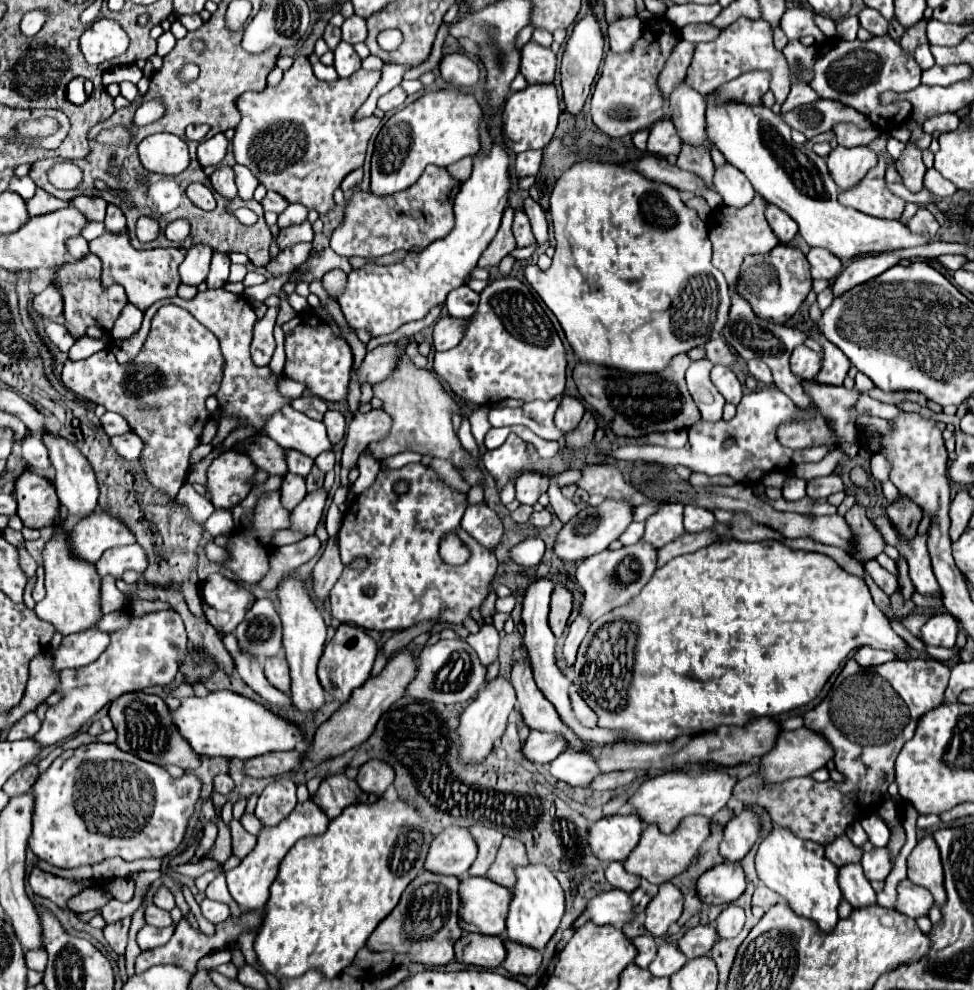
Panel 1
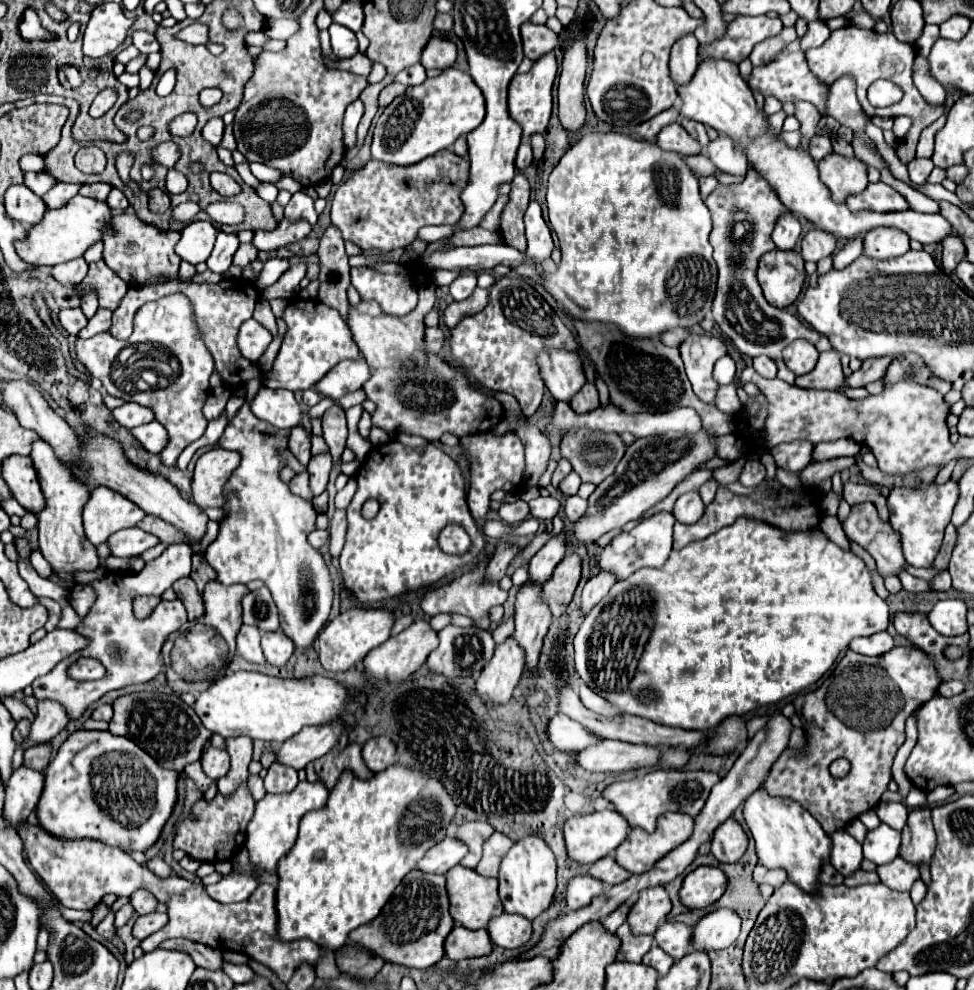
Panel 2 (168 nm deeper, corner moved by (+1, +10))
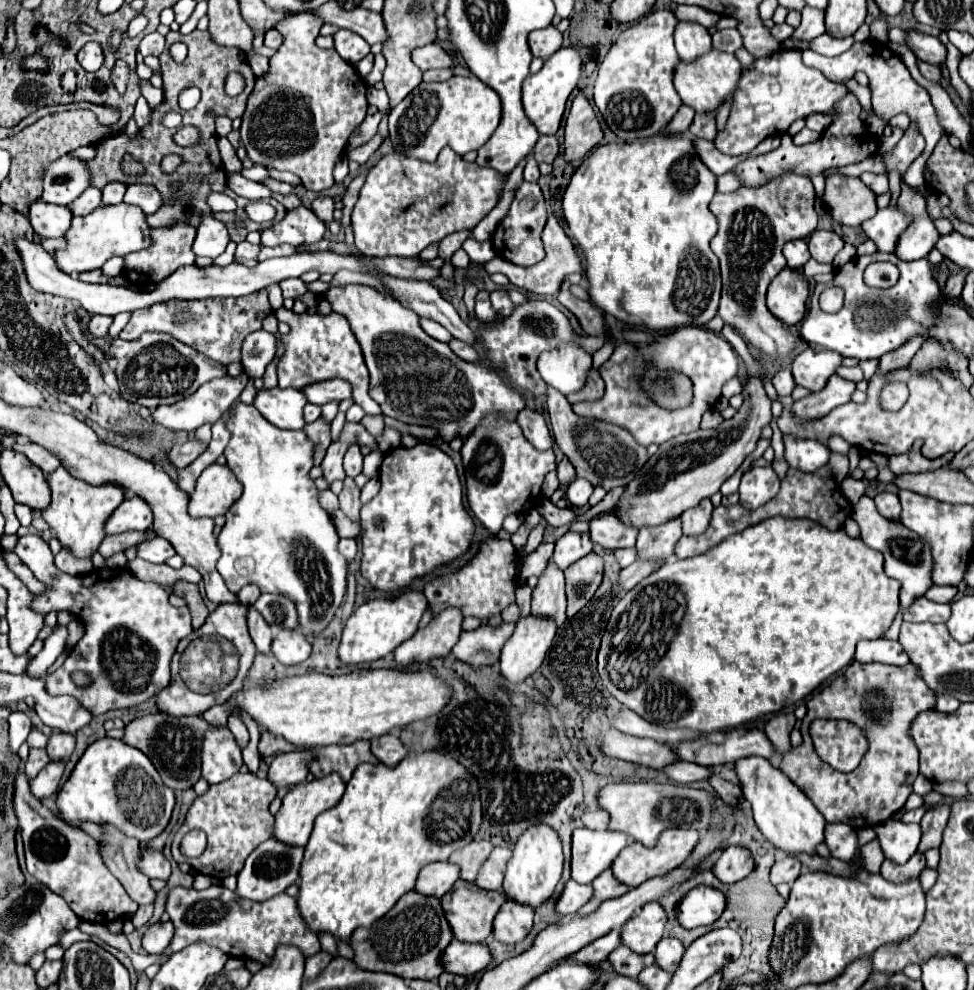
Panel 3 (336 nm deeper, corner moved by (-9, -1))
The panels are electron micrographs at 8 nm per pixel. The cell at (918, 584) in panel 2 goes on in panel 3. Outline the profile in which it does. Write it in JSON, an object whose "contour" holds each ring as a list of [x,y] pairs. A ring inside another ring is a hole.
{"contour":[[[934,585],[934,587],[928,591],[926,599],[934,599],[936,603],[952,603],[956,595],[958,595],[958,587],[950,587],[950,585],[938,587],[938,585]]]}

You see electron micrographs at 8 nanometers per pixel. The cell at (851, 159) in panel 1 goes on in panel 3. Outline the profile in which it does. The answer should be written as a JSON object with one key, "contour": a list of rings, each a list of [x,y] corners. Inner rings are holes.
{"contour":[[[826,177],[822,203],[836,223],[848,227],[860,227],[860,223],[876,215],[876,195],[858,177]]]}

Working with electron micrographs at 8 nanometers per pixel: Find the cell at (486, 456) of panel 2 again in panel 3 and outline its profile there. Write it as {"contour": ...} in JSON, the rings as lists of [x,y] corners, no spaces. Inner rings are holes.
{"contour":[[[488,413],[464,439],[460,453],[466,471],[468,505],[476,519],[494,535],[498,535],[498,531],[502,529],[504,517],[522,513],[528,505],[530,509],[534,507],[546,473],[556,469],[552,449],[538,451],[536,447],[532,447],[532,443],[522,435],[520,425],[516,421],[502,419],[500,413]]]}

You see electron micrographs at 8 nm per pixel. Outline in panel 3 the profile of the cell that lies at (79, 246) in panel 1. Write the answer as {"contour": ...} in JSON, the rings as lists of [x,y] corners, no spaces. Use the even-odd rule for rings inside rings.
{"contour":[[[122,257],[110,259],[108,263],[104,263],[102,271],[104,271],[106,275],[110,275],[110,277],[116,277],[116,275],[120,275],[120,273],[124,271],[124,259],[122,259]]]}

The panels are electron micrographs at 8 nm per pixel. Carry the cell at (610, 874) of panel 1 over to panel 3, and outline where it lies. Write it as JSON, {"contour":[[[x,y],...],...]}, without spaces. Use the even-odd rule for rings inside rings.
{"contour":[[[602,871],[592,881],[592,887],[594,887],[594,895],[592,895],[592,899],[584,907],[580,907],[580,911],[576,913],[578,917],[596,911],[600,907],[600,903],[606,901],[606,899],[614,899],[614,897],[620,897],[620,895],[628,893],[628,887],[622,885],[622,883],[618,883],[618,879],[614,879],[612,871]]]}

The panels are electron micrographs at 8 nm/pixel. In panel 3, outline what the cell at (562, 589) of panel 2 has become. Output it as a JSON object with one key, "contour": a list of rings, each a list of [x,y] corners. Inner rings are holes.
{"contour":[[[588,553],[576,563],[572,563],[568,569],[564,569],[564,575],[568,597],[566,615],[572,617],[594,597],[596,589],[600,587],[604,575],[604,559],[596,553]]]}

